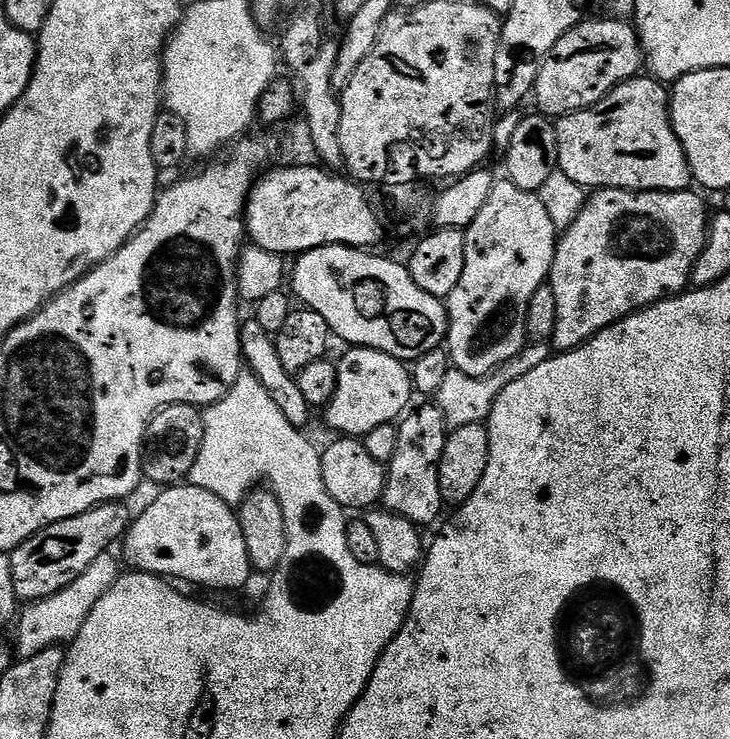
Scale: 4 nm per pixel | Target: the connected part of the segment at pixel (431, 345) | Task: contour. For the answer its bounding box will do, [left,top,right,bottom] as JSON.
[290,244,448,362]

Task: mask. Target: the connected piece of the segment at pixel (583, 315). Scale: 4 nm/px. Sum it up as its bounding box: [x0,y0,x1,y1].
[546,188,710,353]

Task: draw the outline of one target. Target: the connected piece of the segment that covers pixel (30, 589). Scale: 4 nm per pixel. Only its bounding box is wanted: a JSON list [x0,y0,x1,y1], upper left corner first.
[8,500,134,602]

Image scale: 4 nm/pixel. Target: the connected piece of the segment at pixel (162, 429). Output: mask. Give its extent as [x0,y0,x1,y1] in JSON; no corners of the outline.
[144,404,204,486]

